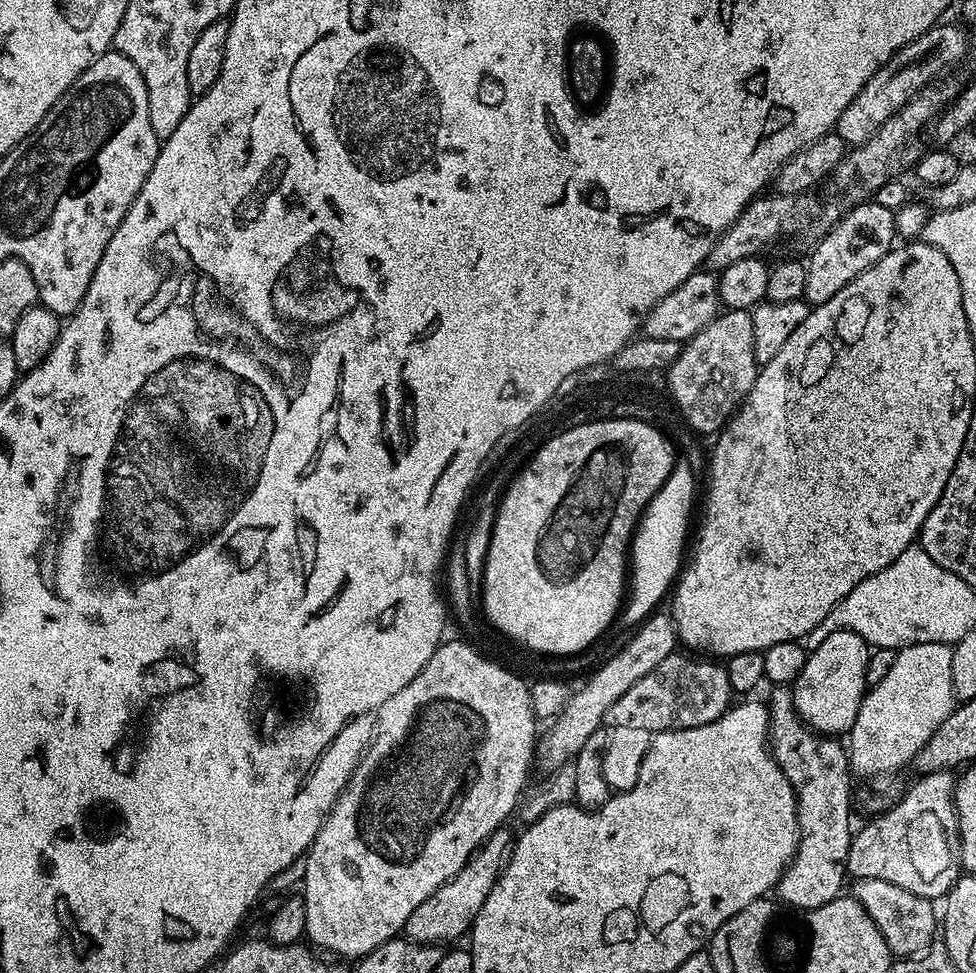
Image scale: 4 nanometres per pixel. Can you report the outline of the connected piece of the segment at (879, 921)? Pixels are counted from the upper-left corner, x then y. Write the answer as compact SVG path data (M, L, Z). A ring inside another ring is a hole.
M866 878L856 880L851 885L851 895L870 914L872 921L886 938L886 946L891 950L893 957L912 956L921 952L933 943L938 932L938 912L934 909L933 901L922 898L918 894L910 894L910 890L902 890L902 886L893 886L890 882L882 882L882 878Z

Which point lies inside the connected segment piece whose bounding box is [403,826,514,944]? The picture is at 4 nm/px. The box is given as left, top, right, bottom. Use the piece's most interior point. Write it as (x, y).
(449, 913)

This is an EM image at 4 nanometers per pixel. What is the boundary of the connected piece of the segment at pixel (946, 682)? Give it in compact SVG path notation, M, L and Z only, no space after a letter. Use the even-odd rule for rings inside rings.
M922 642L899 649L894 666L882 682L865 691L858 718L846 740L853 773L860 776L884 776L915 761L918 750L930 742L930 734L950 718L958 701L950 674L952 648L938 642Z

